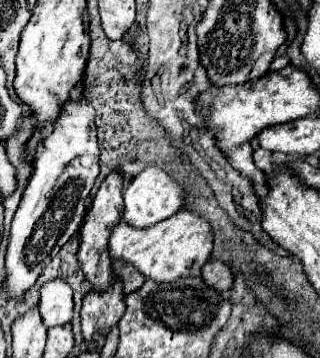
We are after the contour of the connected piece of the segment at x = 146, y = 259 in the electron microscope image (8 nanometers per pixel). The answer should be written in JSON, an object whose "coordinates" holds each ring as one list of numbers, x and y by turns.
{"coordinates":[[180,210,174,216,144,228,130,226,120,222,110,236,110,254,112,258,122,258,134,264,146,278,156,282,172,282,182,276,198,276,200,268,208,262,212,252,212,228,202,216]]}

